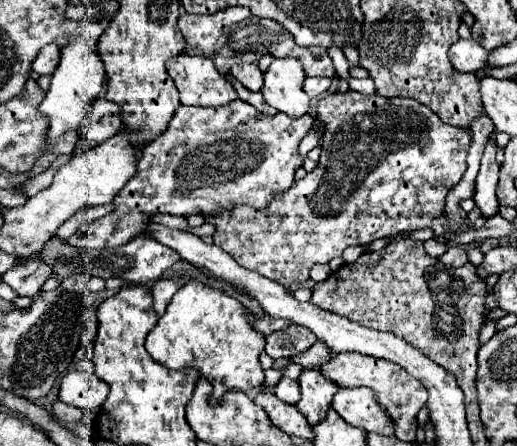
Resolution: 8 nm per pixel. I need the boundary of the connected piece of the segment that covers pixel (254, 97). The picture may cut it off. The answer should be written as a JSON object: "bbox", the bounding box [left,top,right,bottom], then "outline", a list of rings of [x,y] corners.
{"bbox":[231,80,277,114],"outline":[[[231,80],[231,82],[233,82],[233,88],[237,90],[237,94],[239,94],[239,98],[241,98],[243,102],[249,102],[251,106],[255,106],[257,110],[261,110],[261,112],[265,112],[265,114],[277,114],[277,110],[271,108],[271,106],[263,100],[263,94],[261,94],[261,92],[249,92],[247,88],[241,86],[241,82],[235,82],[235,80]]]}

